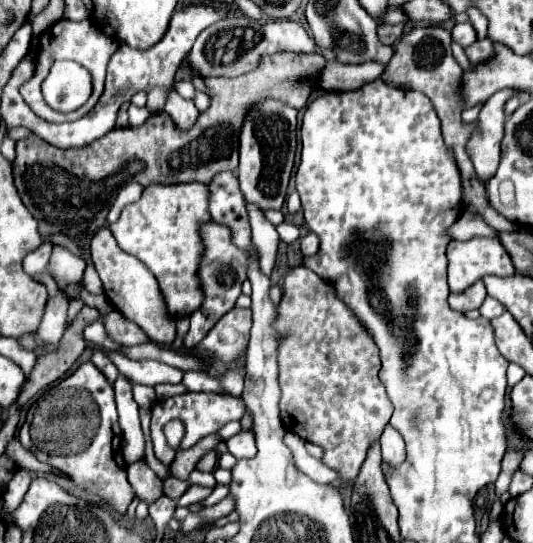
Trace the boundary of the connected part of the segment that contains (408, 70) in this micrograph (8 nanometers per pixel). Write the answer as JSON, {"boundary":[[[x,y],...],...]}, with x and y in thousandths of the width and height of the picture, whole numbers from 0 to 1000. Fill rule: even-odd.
{"boundary":[[[801,48],[775,53],[758,63],[741,87],[739,105],[728,116],[728,127],[722,127],[715,138],[715,145],[739,160],[754,160],[754,164],[780,164],[792,168],[795,175],[803,175],[803,182],[814,190],[822,215],[829,223],[829,249],[837,267],[852,278],[859,308],[867,315],[867,330],[871,330],[871,378],[874,389],[897,392],[904,396],[927,422],[934,425],[968,425],[968,414],[961,407],[953,407],[949,400],[934,396],[912,363],[912,344],[893,330],[893,319],[886,311],[886,293],[878,289],[878,278],[871,274],[871,260],[878,260],[878,252],[886,249],[886,230],[893,227],[871,227],[867,223],[867,179],[863,179],[863,157],[867,157],[867,123],[859,120],[856,109],[848,109],[848,66],[846,59],[831,53],[827,48]],[[795,68],[814,68],[827,76],[831,83],[814,83],[814,90],[780,90],[782,83]]]}

